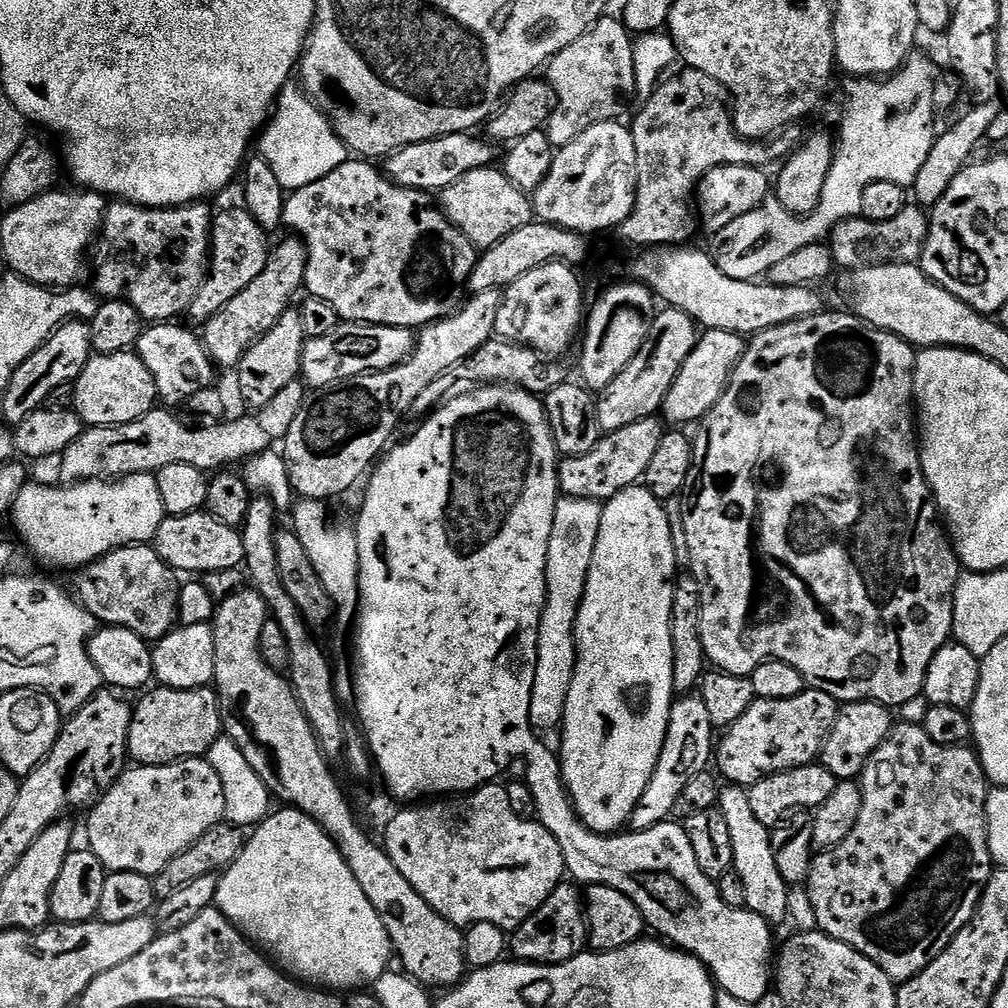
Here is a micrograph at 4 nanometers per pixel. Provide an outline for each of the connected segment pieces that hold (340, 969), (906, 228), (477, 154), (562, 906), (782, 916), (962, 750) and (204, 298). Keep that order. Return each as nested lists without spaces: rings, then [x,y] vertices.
[[[291,806],[281,807],[281,812],[273,811],[267,815],[260,824],[257,824],[254,831],[247,837],[244,849],[239,858],[229,868],[224,869],[220,876],[220,885],[216,891],[215,907],[229,920],[236,928],[239,928],[257,948],[263,950],[287,975],[303,982],[308,986],[315,986],[321,990],[331,990],[336,994],[348,994],[353,990],[364,990],[367,986],[375,985],[382,974],[389,971],[391,960],[394,960],[394,949],[392,939],[386,934],[386,926],[382,926],[382,918],[378,918],[378,910],[370,906],[370,898],[362,894],[362,886],[358,886],[358,878],[350,874],[350,866],[342,858],[342,854],[336,849],[335,842],[323,830],[320,825],[300,811]]]
[[[909,206],[888,222],[871,222],[865,218],[844,220],[832,228],[830,247],[837,269],[855,270],[871,264],[916,264],[924,252],[930,216],[923,207]]]
[[[459,132],[411,144],[387,157],[386,175],[389,180],[393,180],[395,184],[403,188],[413,188],[429,194],[439,193],[449,188],[454,182],[458,182],[458,178],[470,174],[470,170],[486,168],[493,163],[491,148],[493,145],[487,139],[484,140],[479,140],[476,134]]]
[[[561,882],[542,902],[533,916],[526,918],[510,936],[510,952],[517,961],[529,964],[561,964],[579,956],[588,944],[588,917],[584,914],[584,896],[572,882]]]
[[[724,786],[720,790],[718,801],[720,812],[726,818],[726,826],[730,826],[730,840],[734,846],[734,862],[732,867],[742,878],[742,886],[746,886],[746,902],[744,908],[761,915],[772,926],[778,926],[789,919],[788,894],[790,885],[782,878],[776,861],[776,847],[773,833],[754,814],[750,806],[748,788],[744,786]]]
[[[897,723],[891,736],[884,741],[884,745],[868,759],[868,766],[862,773],[860,814],[850,838],[846,838],[846,842],[842,842],[837,848],[821,851],[813,861],[811,873],[806,881],[806,891],[814,906],[817,929],[870,958],[870,962],[879,966],[894,982],[913,980],[916,975],[926,970],[930,962],[937,960],[948,949],[950,942],[954,942],[956,935],[972,921],[980,906],[984,888],[993,874],[994,865],[988,845],[986,818],[989,791],[990,781],[984,774],[979,755],[971,747],[942,746],[936,744],[934,738],[930,738],[928,731],[919,723]]]
[[[237,206],[233,212],[217,211],[212,230],[212,254],[208,276],[194,298],[190,316],[200,320],[199,322],[207,322],[220,313],[231,300],[238,298],[238,294],[242,294],[242,290],[246,290],[246,286],[250,286],[250,282],[254,282],[254,278],[258,278],[258,274],[266,270],[266,262],[270,255],[268,240],[269,233],[265,232],[262,226],[258,226],[258,222],[249,214],[247,208]]]

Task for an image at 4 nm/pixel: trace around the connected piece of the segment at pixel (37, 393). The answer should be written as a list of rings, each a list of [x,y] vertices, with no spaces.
[[[73,318],[67,324],[62,325],[42,347],[10,378],[8,389],[3,392],[4,416],[12,426],[21,424],[30,414],[47,405],[50,394],[58,390],[58,386],[73,383],[82,374],[82,370],[88,365],[94,353],[92,350],[92,329],[85,321]]]

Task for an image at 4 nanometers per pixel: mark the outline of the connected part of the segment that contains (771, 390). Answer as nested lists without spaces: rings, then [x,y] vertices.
[[[826,310],[826,311],[823,311],[823,312],[822,312],[822,313],[821,313],[821,314],[817,314],[817,315],[814,315],[814,316],[807,316],[807,317],[806,317],[806,318],[804,318],[804,319],[802,319],[802,320],[796,320],[796,321],[794,321],[794,323],[792,323],[792,324],[783,324],[783,325],[782,325],[782,326],[776,326],[776,327],[774,327],[774,328],[772,328],[772,329],[771,329],[771,330],[769,330],[769,331],[768,331],[768,332],[759,332],[759,334],[758,334],[758,335],[757,335],[757,336],[753,336],[753,337],[751,337],[751,339],[749,339],[749,340],[748,340],[748,341],[747,341],[747,344],[746,344],[746,347],[745,347],[745,350],[744,350],[744,353],[743,353],[743,354],[742,354],[742,356],[741,356],[741,358],[740,358],[740,360],[739,360],[739,361],[738,361],[738,362],[737,362],[737,364],[736,364],[736,368],[735,368],[735,369],[734,369],[734,370],[733,370],[733,372],[732,372],[732,379],[731,379],[731,380],[730,380],[730,382],[729,382],[729,384],[728,384],[728,388],[727,388],[727,389],[726,389],[726,390],[725,390],[725,392],[724,392],[724,393],[723,393],[723,394],[722,394],[722,396],[721,396],[721,398],[720,398],[720,400],[718,400],[718,402],[717,402],[717,404],[716,404],[716,405],[715,405],[715,406],[713,406],[713,408],[712,408],[712,411],[711,411],[711,412],[710,412],[710,413],[709,413],[709,414],[708,414],[708,415],[707,415],[707,416],[706,416],[706,417],[704,417],[704,419],[703,419],[703,420],[702,420],[702,426],[704,426],[704,436],[700,436],[700,437],[698,437],[698,438],[696,438],[696,437],[695,437],[695,440],[694,440],[694,447],[693,447],[693,449],[692,449],[692,469],[690,469],[690,470],[689,470],[689,476],[688,476],[688,482],[687,482],[687,485],[686,485],[686,491],[685,491],[685,492],[684,492],[684,493],[683,493],[683,496],[682,496],[682,499],[683,499],[683,498],[684,498],[684,504],[683,504],[683,503],[682,503],[682,507],[681,507],[681,508],[680,508],[680,513],[681,513],[681,514],[682,514],[682,518],[683,518],[683,519],[684,519],[684,525],[685,525],[685,526],[686,526],[686,546],[687,546],[687,547],[688,547],[688,558],[687,558],[687,563],[688,563],[688,564],[689,564],[689,565],[691,565],[691,564],[692,564],[692,568],[690,568],[690,572],[691,572],[691,575],[693,575],[693,576],[695,576],[695,577],[696,577],[696,581],[697,581],[697,582],[698,582],[698,586],[699,586],[699,587],[700,587],[700,597],[701,597],[701,598],[702,598],[702,614],[701,614],[701,615],[700,615],[700,629],[701,629],[701,630],[702,630],[702,646],[703,646],[703,647],[704,647],[704,659],[705,659],[705,661],[707,661],[707,663],[708,663],[708,664],[709,664],[709,665],[711,665],[711,667],[712,667],[712,668],[713,668],[713,669],[716,669],[716,670],[719,670],[719,671],[721,671],[721,672],[727,672],[727,673],[728,673],[728,675],[729,675],[729,676],[746,676],[746,677],[751,677],[751,674],[752,674],[752,672],[753,672],[753,671],[754,671],[754,670],[758,670],[758,666],[762,666],[762,665],[763,665],[763,664],[764,664],[764,663],[765,663],[765,662],[767,662],[767,660],[781,660],[781,661],[782,661],[782,662],[786,662],[786,663],[787,663],[787,664],[789,664],[789,665],[790,665],[790,666],[794,666],[794,670],[798,670],[798,674],[802,674],[802,678],[803,678],[803,679],[804,679],[804,682],[805,682],[805,685],[807,685],[807,687],[808,687],[808,688],[809,688],[809,689],[812,689],[812,690],[815,690],[815,691],[818,691],[818,692],[825,692],[825,693],[826,693],[826,694],[830,694],[830,695],[831,695],[831,696],[832,696],[832,697],[833,697],[833,698],[835,698],[835,700],[837,700],[837,701],[838,701],[838,702],[851,702],[851,701],[854,701],[854,700],[874,700],[874,701],[876,701],[876,703],[877,703],[877,704],[882,704],[882,705],[885,705],[885,706],[893,706],[893,705],[892,705],[892,704],[908,704],[908,703],[910,703],[910,702],[911,702],[911,700],[912,700],[912,699],[914,699],[914,698],[915,698],[915,696],[917,696],[917,697],[919,697],[919,696],[920,696],[920,695],[921,695],[921,693],[923,693],[923,691],[924,691],[924,683],[925,683],[925,682],[926,682],[926,670],[927,670],[927,669],[928,669],[928,667],[929,667],[929,666],[930,666],[930,662],[931,662],[931,661],[932,661],[932,659],[933,659],[933,658],[934,658],[934,654],[938,654],[938,650],[939,650],[939,649],[940,649],[940,648],[943,648],[943,647],[944,647],[944,645],[945,645],[945,644],[947,644],[947,643],[949,643],[949,640],[950,640],[950,637],[951,637],[951,636],[952,636],[952,619],[953,619],[953,618],[954,618],[954,594],[955,594],[955,593],[956,593],[956,587],[957,587],[957,586],[958,586],[958,582],[959,582],[959,581],[960,581],[960,577],[961,577],[961,575],[962,575],[962,565],[961,565],[961,563],[960,563],[960,561],[959,561],[959,560],[957,560],[957,558],[956,558],[956,552],[955,552],[955,550],[953,550],[953,549],[952,549],[952,541],[951,541],[951,539],[950,539],[950,537],[949,537],[949,535],[948,535],[948,533],[947,533],[947,531],[946,531],[946,528],[945,528],[945,525],[944,525],[944,524],[943,524],[943,523],[942,523],[942,520],[941,520],[941,517],[940,517],[940,516],[939,516],[939,515],[938,515],[938,509],[937,509],[937,506],[936,506],[936,501],[935,501],[935,499],[934,499],[934,497],[933,497],[933,495],[932,495],[932,491],[930,491],[930,490],[929,490],[929,489],[928,489],[928,483],[927,483],[927,482],[926,482],[926,478],[925,478],[925,477],[924,477],[924,471],[923,471],[923,470],[922,470],[922,466],[921,466],[921,465],[920,465],[920,450],[919,450],[919,447],[918,447],[918,424],[917,424],[917,421],[916,421],[916,420],[915,420],[915,419],[914,419],[914,378],[915,378],[915,377],[916,377],[916,354],[917,354],[917,349],[916,349],[916,348],[915,348],[915,347],[913,347],[913,345],[911,345],[911,344],[907,344],[907,343],[906,343],[906,342],[905,342],[905,341],[904,341],[904,340],[903,340],[903,339],[902,339],[902,338],[901,338],[901,336],[896,336],[896,335],[895,335],[895,334],[894,334],[894,333],[892,333],[892,332],[884,332],[884,331],[883,331],[883,330],[881,330],[881,328],[874,328],[874,327],[872,327],[872,325],[871,325],[871,324],[868,324],[868,323],[867,323],[867,322],[866,322],[866,321],[865,321],[865,320],[861,320],[861,319],[860,319],[860,317],[859,317],[859,316],[857,316],[857,315],[855,315],[855,314],[849,314],[849,316],[847,316],[847,314],[846,314],[846,313],[844,313],[844,312],[828,312],[828,311],[829,311],[829,310]]]

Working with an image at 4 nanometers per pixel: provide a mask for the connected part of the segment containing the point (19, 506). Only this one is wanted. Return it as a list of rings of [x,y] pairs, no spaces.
[[[152,474],[122,476],[119,480],[85,480],[59,487],[28,483],[22,494],[18,494],[16,505],[10,513],[10,520],[16,523],[17,534],[32,547],[33,554],[40,560],[49,560],[56,568],[80,570],[116,548],[155,541],[158,526],[166,515],[162,506],[162,494],[158,494],[158,482]]]

